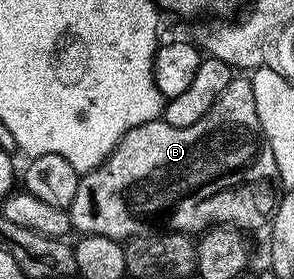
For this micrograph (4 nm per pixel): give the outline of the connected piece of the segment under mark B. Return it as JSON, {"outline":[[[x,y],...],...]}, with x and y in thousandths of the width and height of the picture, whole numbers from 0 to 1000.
{"outline":[[[796,272],[769,301],[769,330],[741,344],[728,387],[673,444],[646,444],[646,459],[592,459],[534,430],[429,473],[364,573],[276,634],[238,742],[248,814],[286,839],[344,839],[398,860],[554,824],[677,846],[711,810],[752,803],[908,814],[946,735],[946,692],[925,670],[925,649],[935,656],[946,638],[939,588],[878,423],[854,276],[823,276]]]}

